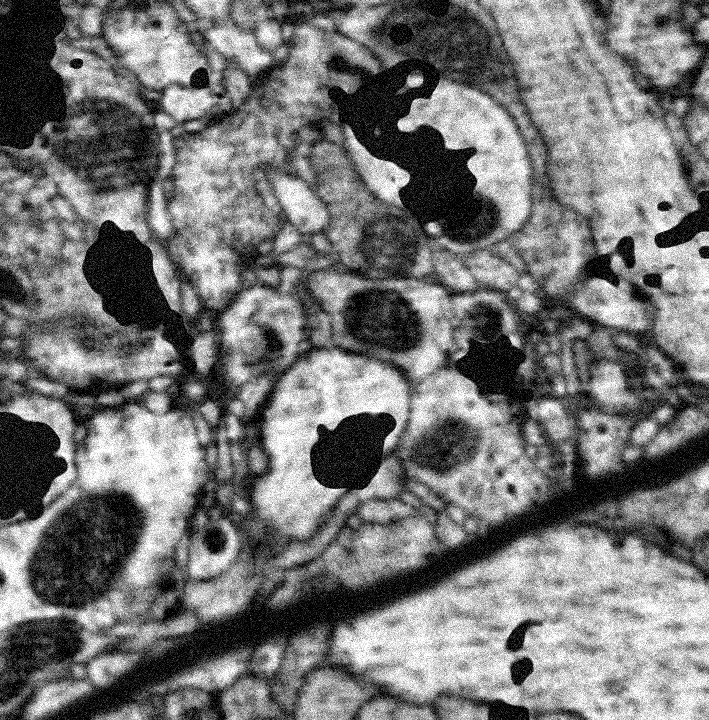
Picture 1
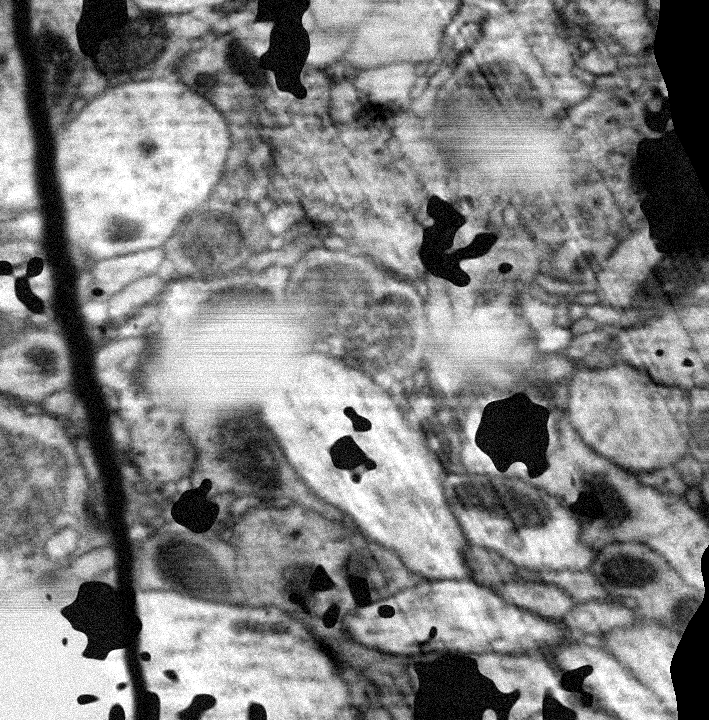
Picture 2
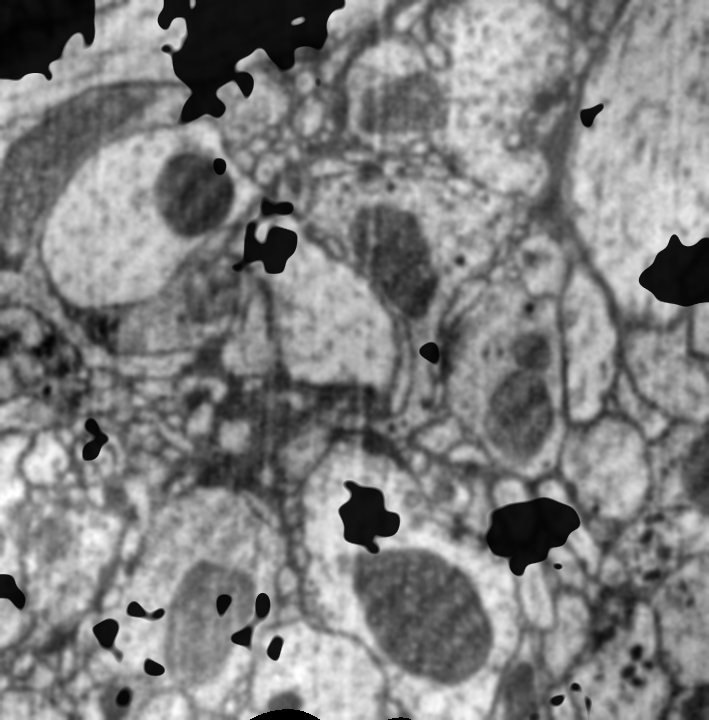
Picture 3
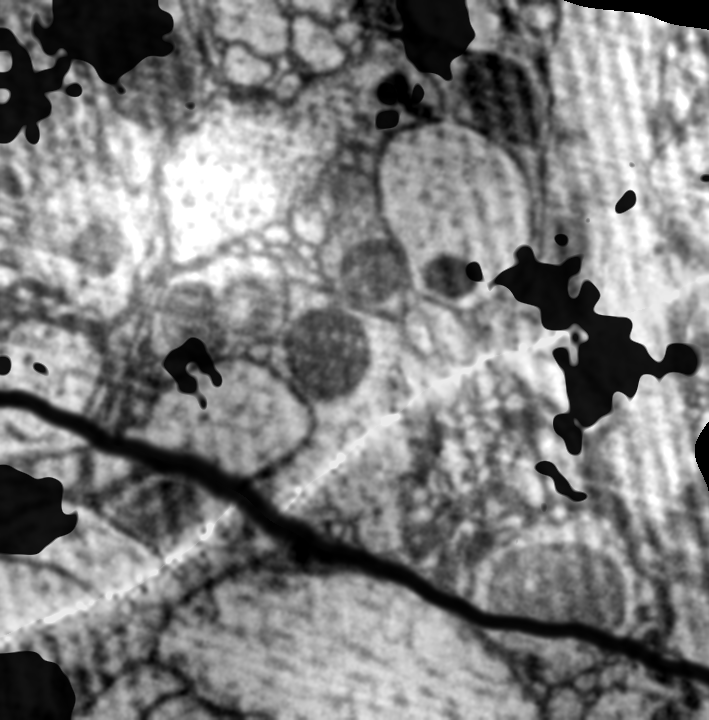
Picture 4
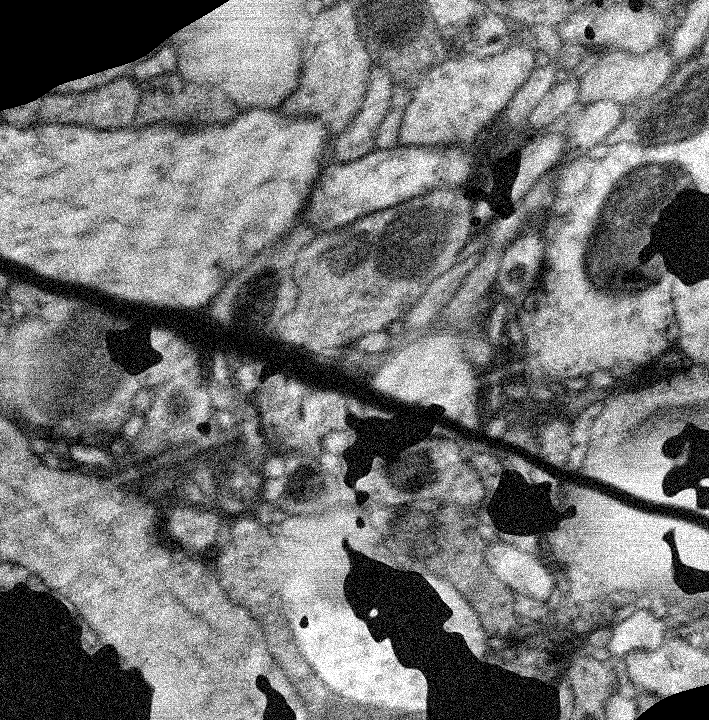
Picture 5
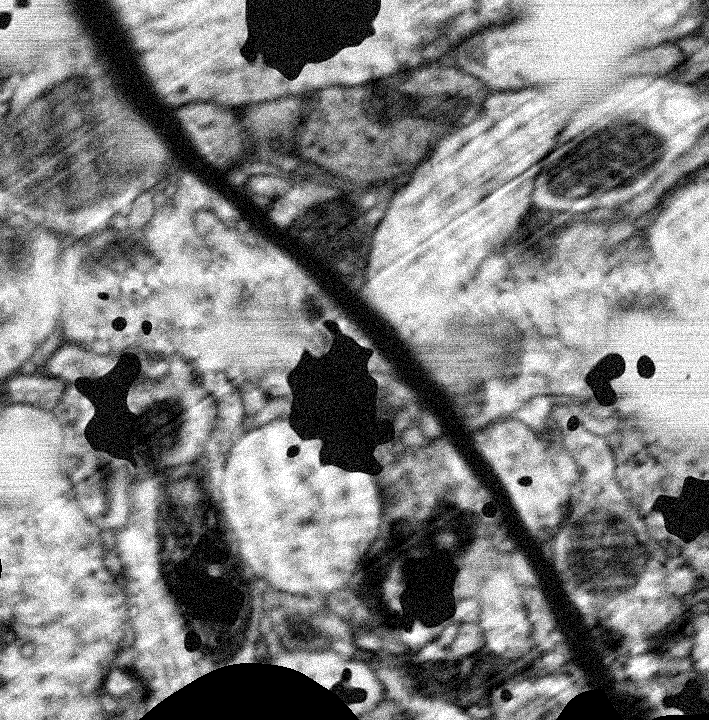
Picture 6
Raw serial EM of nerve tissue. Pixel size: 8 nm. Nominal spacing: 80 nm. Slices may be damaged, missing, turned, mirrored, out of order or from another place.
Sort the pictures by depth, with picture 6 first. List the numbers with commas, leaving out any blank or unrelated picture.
6, 2, 4, 1, 5, 3

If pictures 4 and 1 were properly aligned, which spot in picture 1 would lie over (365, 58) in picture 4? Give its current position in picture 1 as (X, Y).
(298, 47)

